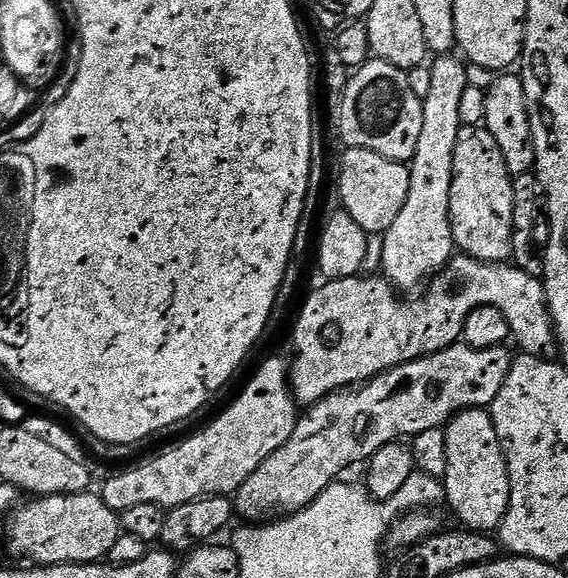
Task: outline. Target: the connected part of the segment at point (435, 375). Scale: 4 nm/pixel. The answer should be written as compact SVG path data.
M457 343L455 345L451 345L450 347L446 347L440 353L429 353L426 357L419 357L417 361L411 361L410 363L406 363L405 365L399 365L398 367L394 367L393 369L388 369L385 373L378 374L377 377L372 378L370 381L365 381L355 387L349 387L347 389L337 389L335 393L331 393L330 395L326 395L320 401L315 401L313 405L307 406L306 412L308 413L299 418L296 422L296 426L294 427L294 435L290 435L290 439L286 443L282 443L282 447L278 447L278 451L274 451L274 455L270 455L270 459L266 459L260 466L258 467L258 471L254 471L254 475L250 475L250 479L246 479L246 483L242 483L242 487L234 494L234 513L237 518L245 517L245 522L248 523L256 523L259 522L261 519L279 519L281 517L288 516L289 513L296 513L300 509L305 509L308 504L311 503L314 499L318 499L318 495L322 495L322 491L326 491L326 487L330 487L333 481L337 480L341 475L344 475L344 472L347 471L351 465L356 465L359 463L366 463L368 462L378 450L384 445L390 445L396 442L399 442L401 439L408 439L404 437L416 437L419 433L428 433L431 429L437 429L437 431L443 430L445 426L447 426L448 422L452 420L456 414L463 411L463 409L488 409L494 403L494 399L498 399L498 391L502 391L502 383L506 383L506 375L510 375L510 367L512 366L512 362L514 360L514 353L511 353L508 350L508 347L504 345L499 345L498 347L490 347L489 349L475 349L474 347L470 347L469 345L465 345L463 343Z

